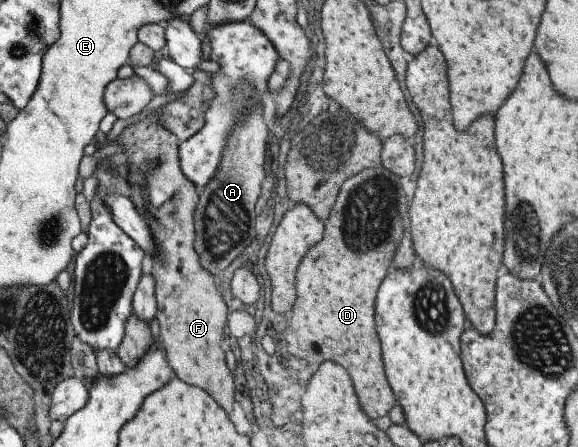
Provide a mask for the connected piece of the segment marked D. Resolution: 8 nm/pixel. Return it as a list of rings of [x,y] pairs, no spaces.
[[[381,164],[357,172],[340,185],[330,214],[324,222],[322,238],[314,243],[298,263],[295,272],[295,299],[292,316],[284,331],[285,351],[306,360],[312,366],[332,361],[347,370],[362,412],[368,418],[387,416],[394,406],[395,396],[386,380],[381,348],[374,330],[374,298],[380,282],[386,276],[392,254],[402,238],[409,201],[404,194],[400,177],[388,172]]]

